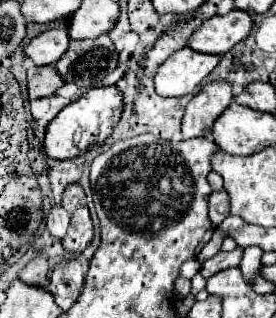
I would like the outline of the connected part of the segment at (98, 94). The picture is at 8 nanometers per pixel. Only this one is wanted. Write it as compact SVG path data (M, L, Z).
M111 85L111 87L97 87L89 89L83 97L79 97L75 103L69 103L59 115L47 125L45 131L45 153L51 159L71 159L77 157L83 151L89 151L91 147L99 147L105 143L105 139L113 133L123 113L123 93Z

